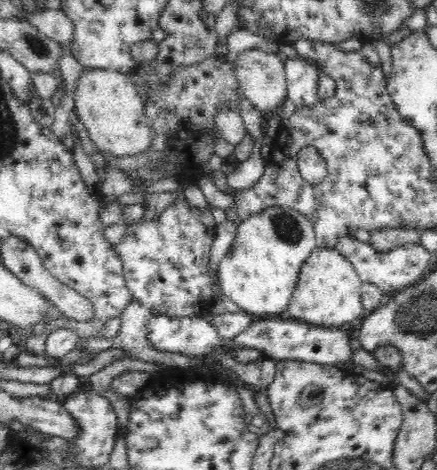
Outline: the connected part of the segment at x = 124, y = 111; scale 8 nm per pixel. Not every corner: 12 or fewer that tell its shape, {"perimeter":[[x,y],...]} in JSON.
{"perimeter":[[85,68],[76,121],[116,157],[149,151],[153,128],[129,74]]}

